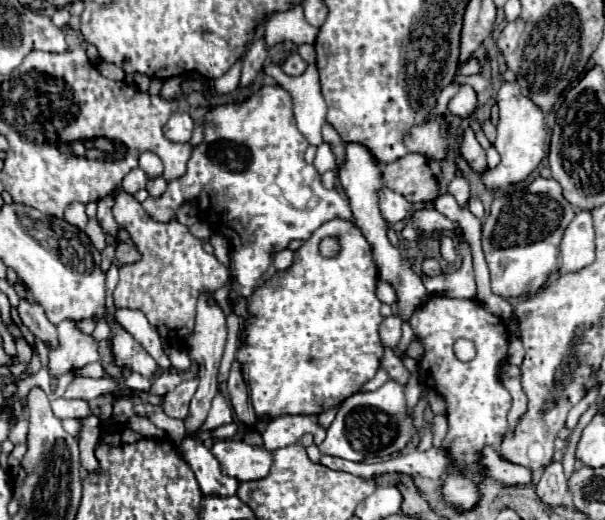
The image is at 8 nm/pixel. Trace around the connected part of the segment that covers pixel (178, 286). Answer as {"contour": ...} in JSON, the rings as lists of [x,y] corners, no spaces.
{"contour":[[[126,191],[114,195],[112,215],[116,223],[130,233],[142,253],[138,263],[120,267],[120,283],[114,291],[116,307],[144,311],[150,325],[162,337],[164,347],[182,347],[194,327],[198,293],[224,287],[228,281],[228,269],[212,253],[202,249],[202,241],[194,237],[186,225],[176,219],[170,219],[168,223],[154,221],[142,209],[142,203]]]}

